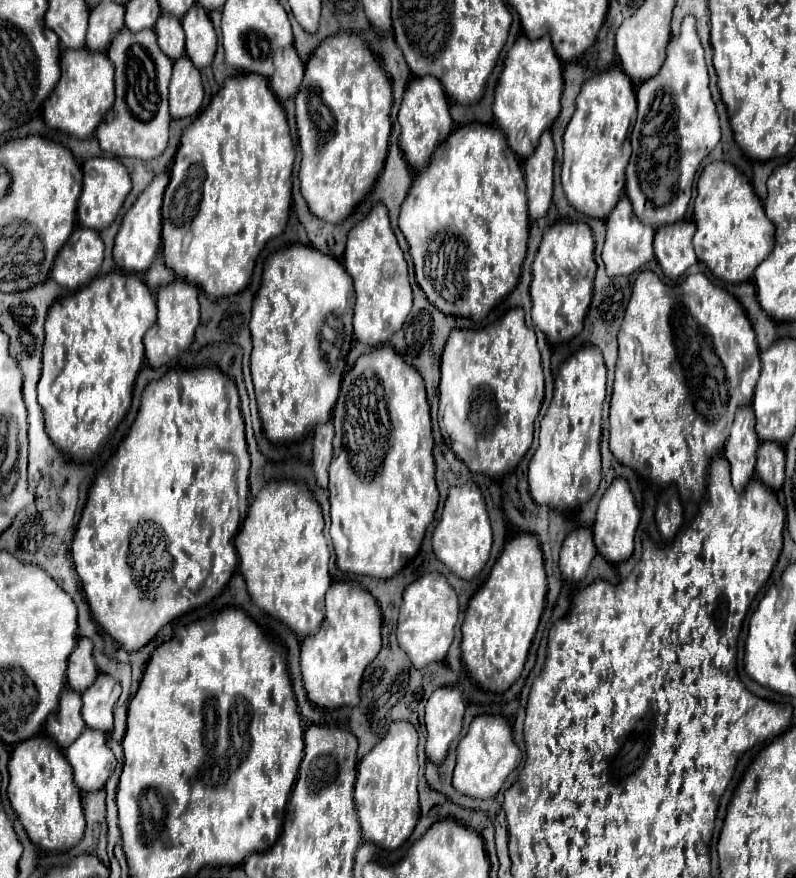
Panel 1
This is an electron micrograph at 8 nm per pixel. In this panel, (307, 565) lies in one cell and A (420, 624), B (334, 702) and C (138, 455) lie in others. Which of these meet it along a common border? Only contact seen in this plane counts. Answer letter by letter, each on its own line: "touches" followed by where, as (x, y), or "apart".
A: apart
B: touches (324, 613)
C: touches (237, 532)

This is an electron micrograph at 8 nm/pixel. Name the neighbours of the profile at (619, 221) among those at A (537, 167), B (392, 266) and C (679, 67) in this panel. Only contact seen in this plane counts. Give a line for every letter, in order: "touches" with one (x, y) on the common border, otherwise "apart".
A: apart
B: apart
C: touches (635, 214)

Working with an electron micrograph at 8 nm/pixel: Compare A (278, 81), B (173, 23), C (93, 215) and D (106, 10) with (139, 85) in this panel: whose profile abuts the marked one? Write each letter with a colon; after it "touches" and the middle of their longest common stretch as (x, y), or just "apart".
A: apart
B: touches (160, 47)
C: touches (110, 155)
D: touches (112, 39)

